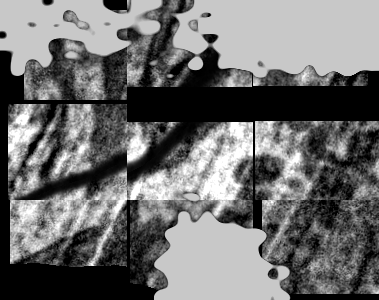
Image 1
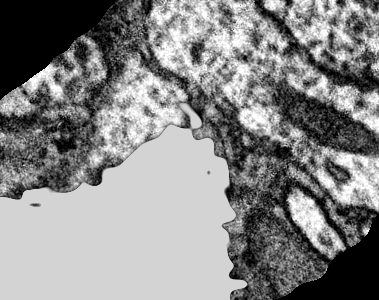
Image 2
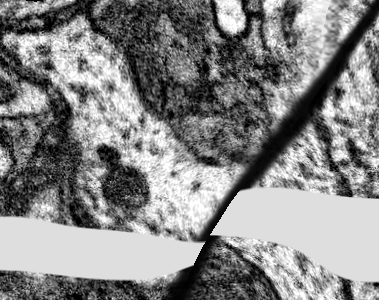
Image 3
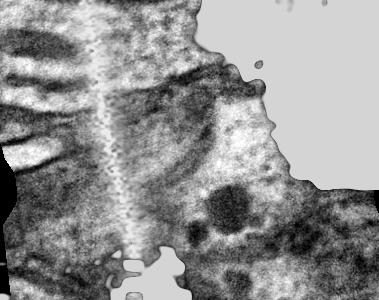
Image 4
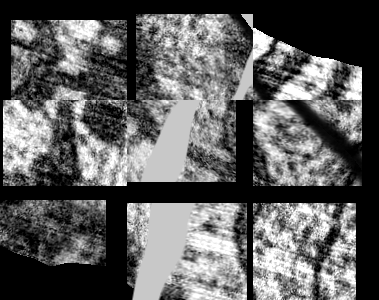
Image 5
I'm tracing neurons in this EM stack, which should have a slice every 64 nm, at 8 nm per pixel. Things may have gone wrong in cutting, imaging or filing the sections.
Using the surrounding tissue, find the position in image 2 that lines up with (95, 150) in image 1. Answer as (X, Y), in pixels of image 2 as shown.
(269, 70)

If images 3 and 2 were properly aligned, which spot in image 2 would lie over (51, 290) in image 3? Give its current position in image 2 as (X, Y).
(14, 185)

